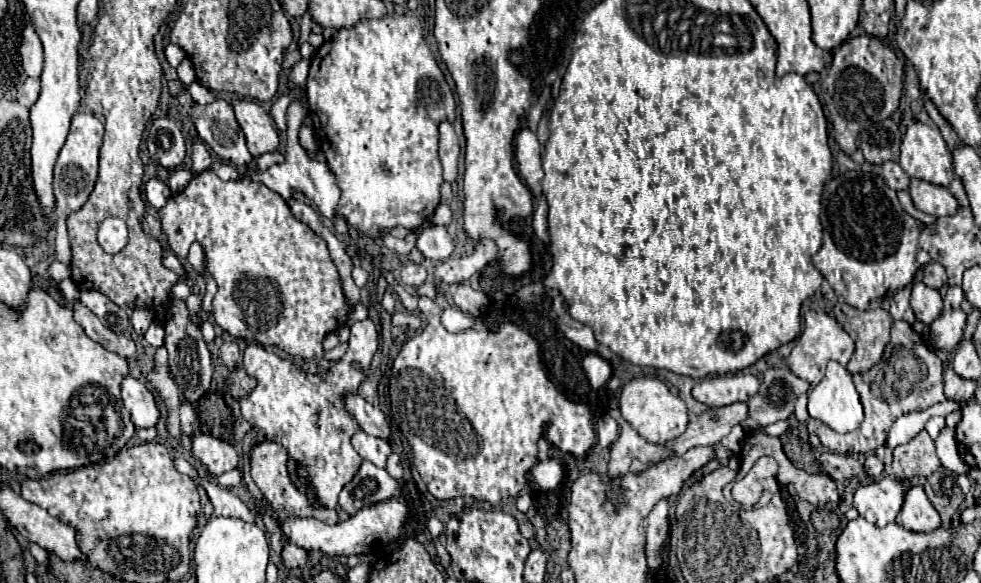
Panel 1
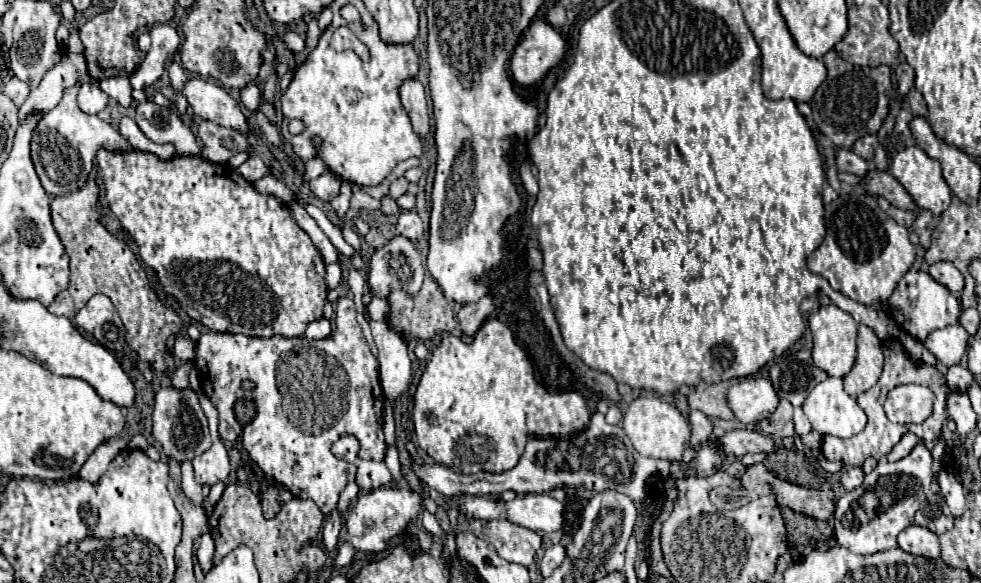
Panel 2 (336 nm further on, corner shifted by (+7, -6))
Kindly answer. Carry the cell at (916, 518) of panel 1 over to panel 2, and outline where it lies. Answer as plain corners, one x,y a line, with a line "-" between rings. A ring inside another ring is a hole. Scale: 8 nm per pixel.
910,524
904,532
900,532
898,536
898,546
914,556
926,556
926,558
940,558
940,544
938,544
938,536
934,532
930,532
928,528

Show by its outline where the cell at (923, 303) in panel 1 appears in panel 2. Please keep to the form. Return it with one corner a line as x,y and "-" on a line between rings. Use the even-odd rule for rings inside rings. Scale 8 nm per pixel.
908,272
898,282
888,304
890,304
890,314
896,320
896,324
900,328
904,328
906,332
910,332
914,338
918,338
920,342
924,342
930,332
956,324
958,316
962,312
958,298
926,272

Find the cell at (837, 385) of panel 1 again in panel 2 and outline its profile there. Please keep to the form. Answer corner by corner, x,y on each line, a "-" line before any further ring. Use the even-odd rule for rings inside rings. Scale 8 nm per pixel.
826,378
824,382
820,382
806,396
802,408
804,408
804,414
808,416
812,428
822,436
830,434
830,436
838,436
838,438
850,438
854,434
860,434
864,430
864,426
866,426
866,414
858,406
856,398
846,394
846,390
842,386
842,378

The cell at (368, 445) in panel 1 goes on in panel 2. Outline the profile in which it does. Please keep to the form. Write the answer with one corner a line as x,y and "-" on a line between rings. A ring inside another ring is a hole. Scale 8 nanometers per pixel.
358,460
356,484
362,490
374,490
374,488
380,488
380,486
390,486
392,484
392,474
390,474
390,470
386,468
384,462

